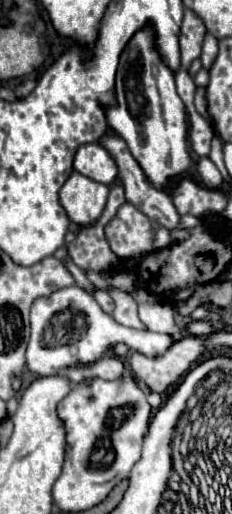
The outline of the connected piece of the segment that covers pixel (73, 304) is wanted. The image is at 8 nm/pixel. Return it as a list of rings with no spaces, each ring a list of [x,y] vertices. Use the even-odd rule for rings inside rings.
[[[79,286],[61,288],[49,296],[41,296],[31,306],[31,340],[27,346],[27,368],[37,376],[55,376],[61,370],[75,364],[91,364],[99,360],[113,344],[123,342],[131,350],[153,358],[161,356],[175,340],[161,332],[135,330],[117,324],[109,314],[105,314],[99,304]]]

